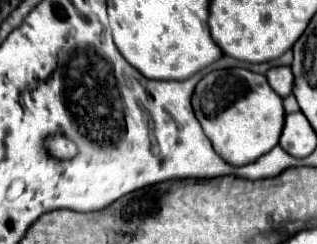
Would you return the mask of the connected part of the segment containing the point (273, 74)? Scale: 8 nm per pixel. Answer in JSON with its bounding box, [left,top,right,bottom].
[266,67,294,97]

